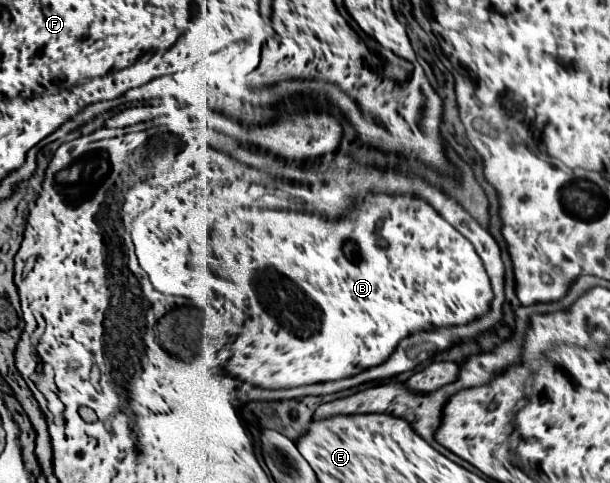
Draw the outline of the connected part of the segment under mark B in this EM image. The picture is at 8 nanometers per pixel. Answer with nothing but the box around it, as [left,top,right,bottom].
[133,191,493,389]

